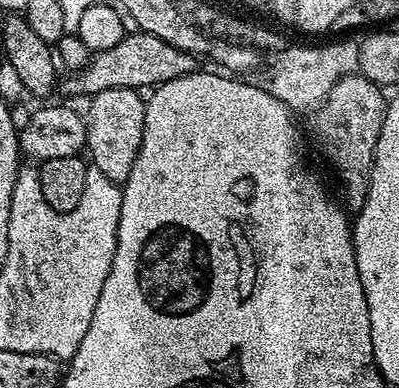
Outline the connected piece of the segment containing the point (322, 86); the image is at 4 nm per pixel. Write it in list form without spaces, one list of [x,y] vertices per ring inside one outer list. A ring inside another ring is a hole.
[[[357,39],[328,42],[322,46],[289,45],[277,55],[272,75],[266,87],[272,96],[278,98],[292,111],[317,109],[329,96],[330,90],[342,78],[355,75],[360,69],[360,45]]]

